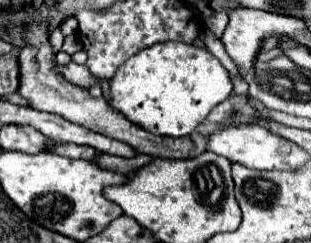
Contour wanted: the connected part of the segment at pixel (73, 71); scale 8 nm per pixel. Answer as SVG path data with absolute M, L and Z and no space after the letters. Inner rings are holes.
M70 63L68 67L60 67L60 65L58 65L58 69L60 69L60 73L62 73L68 81L72 81L74 85L82 85L82 87L98 85L98 77L94 77L94 75L86 69L86 65Z

